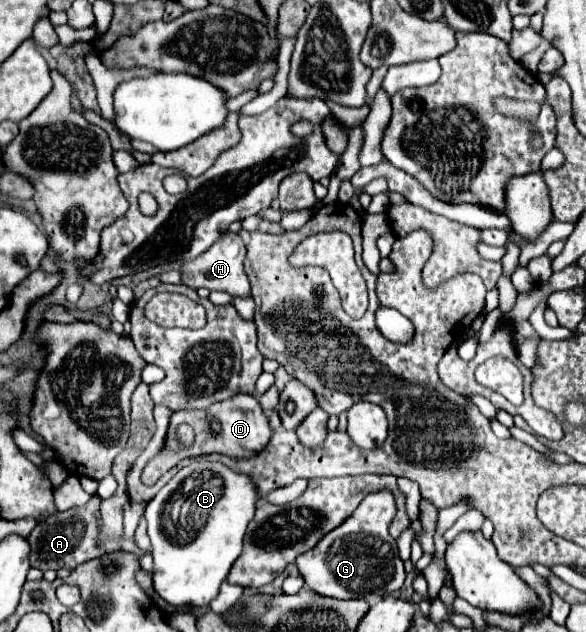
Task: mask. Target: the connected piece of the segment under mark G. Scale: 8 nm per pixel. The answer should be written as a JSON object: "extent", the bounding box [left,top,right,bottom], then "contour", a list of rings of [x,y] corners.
{"extent":[295,491,405,599],"contour":[[[379,491],[365,497],[343,525],[327,533],[315,549],[297,557],[295,565],[309,589],[335,599],[359,599],[369,593],[389,595],[401,589],[405,581],[403,561],[397,553],[397,543],[389,535],[389,525],[395,519],[397,507],[391,491]]]}

